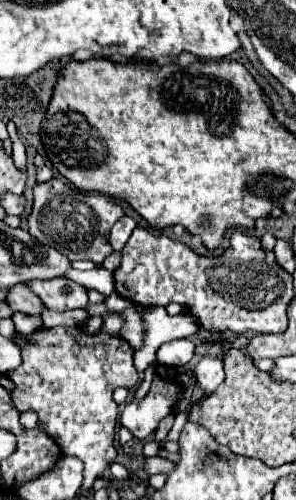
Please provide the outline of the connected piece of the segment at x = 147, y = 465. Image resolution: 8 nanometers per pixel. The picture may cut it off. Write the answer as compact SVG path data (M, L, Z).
M148 457L144 461L144 473L146 475L156 475L156 473L170 473L174 469L172 461L160 459L160 457Z

